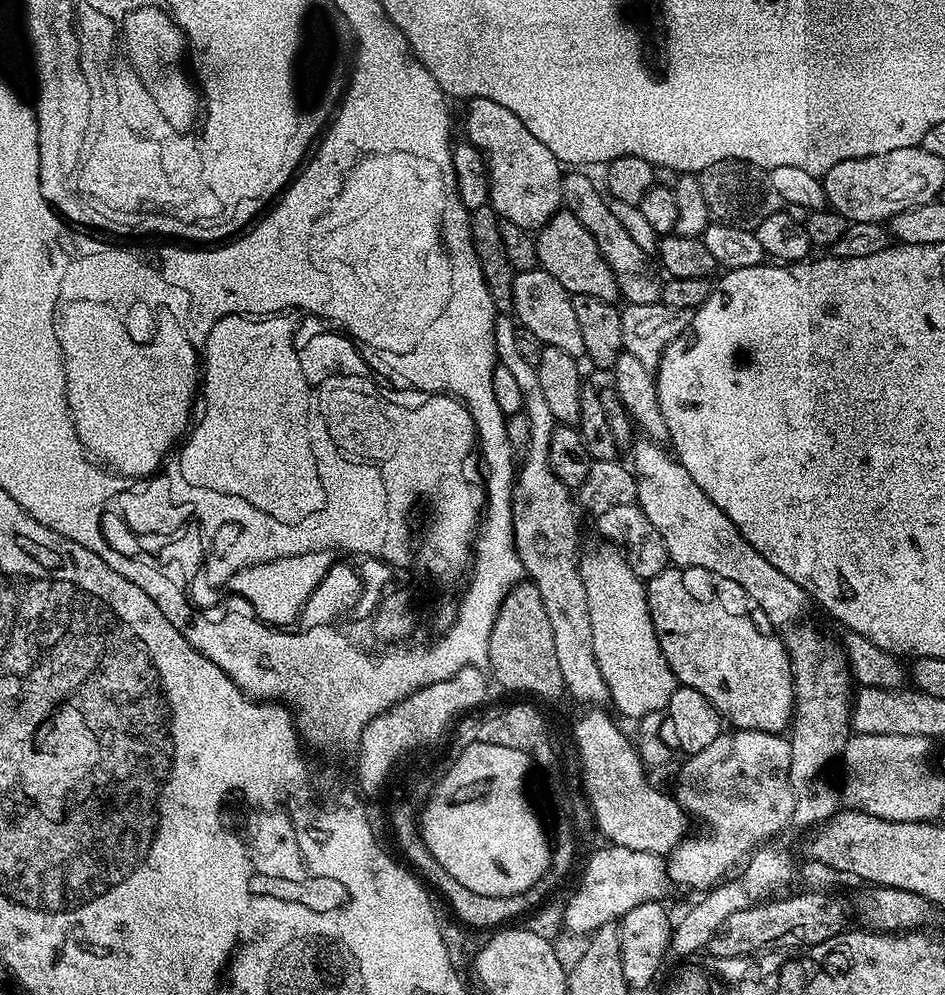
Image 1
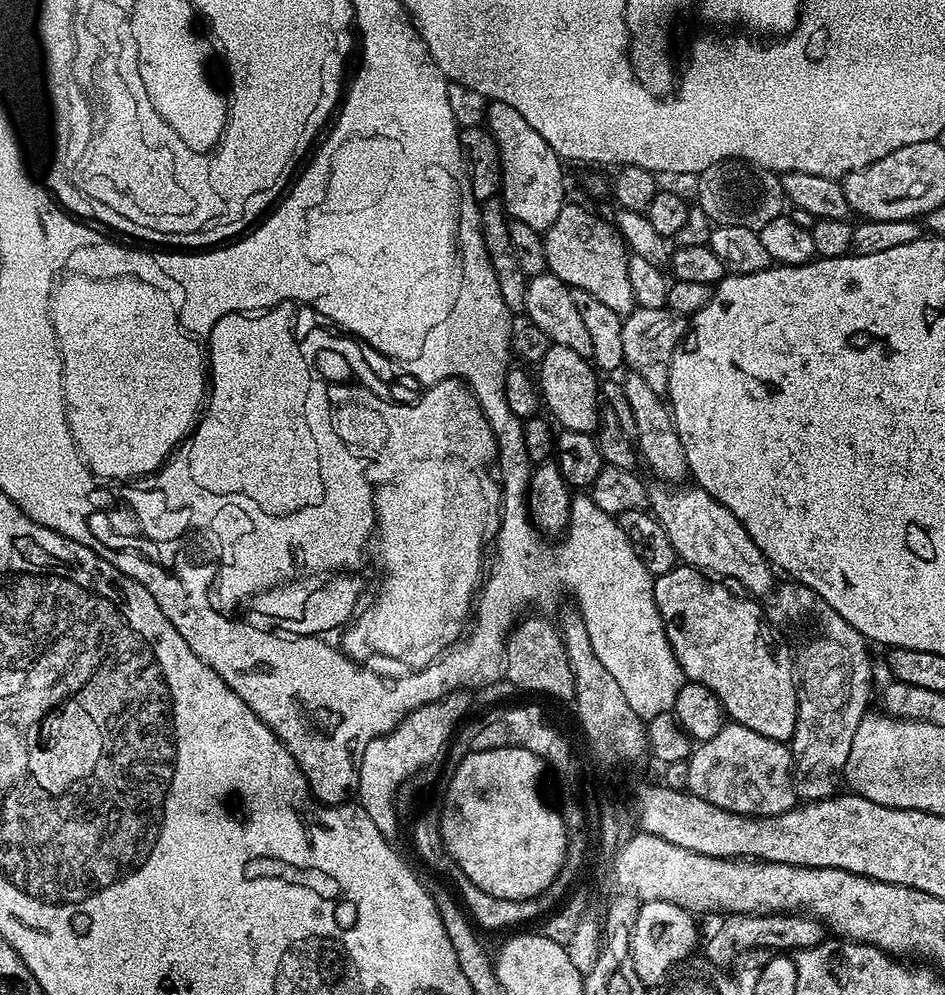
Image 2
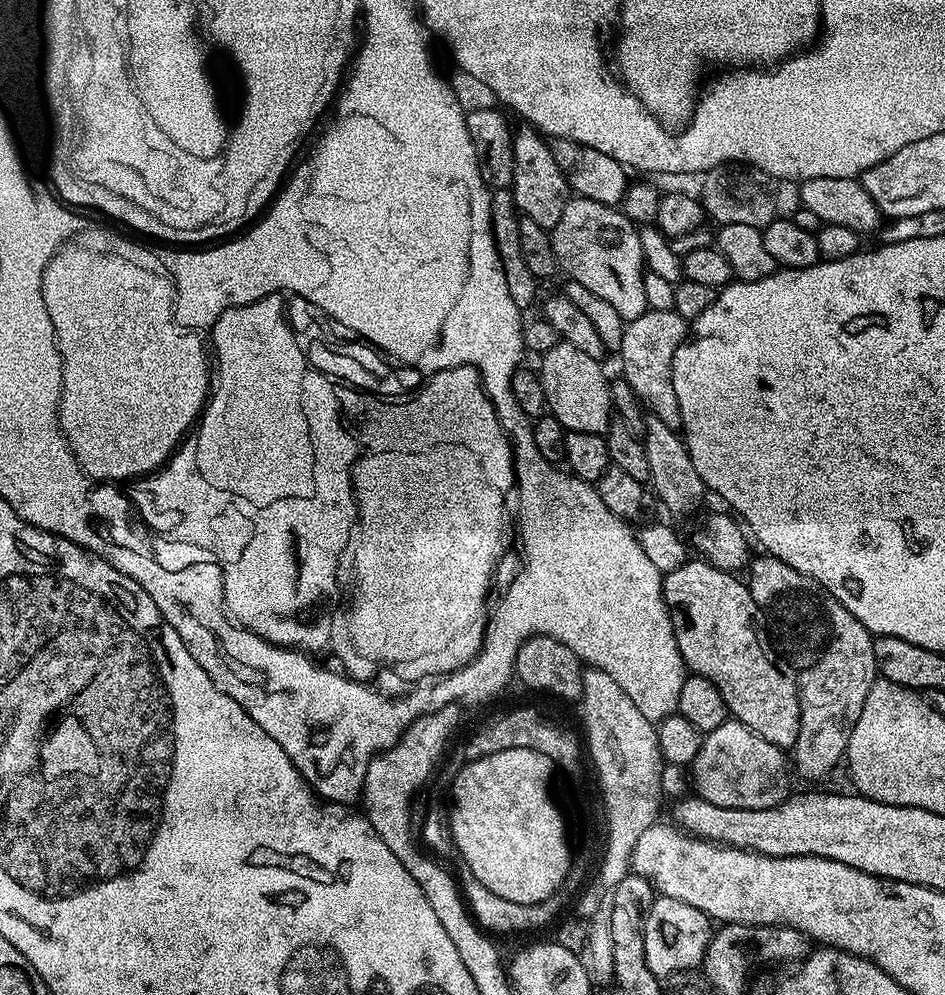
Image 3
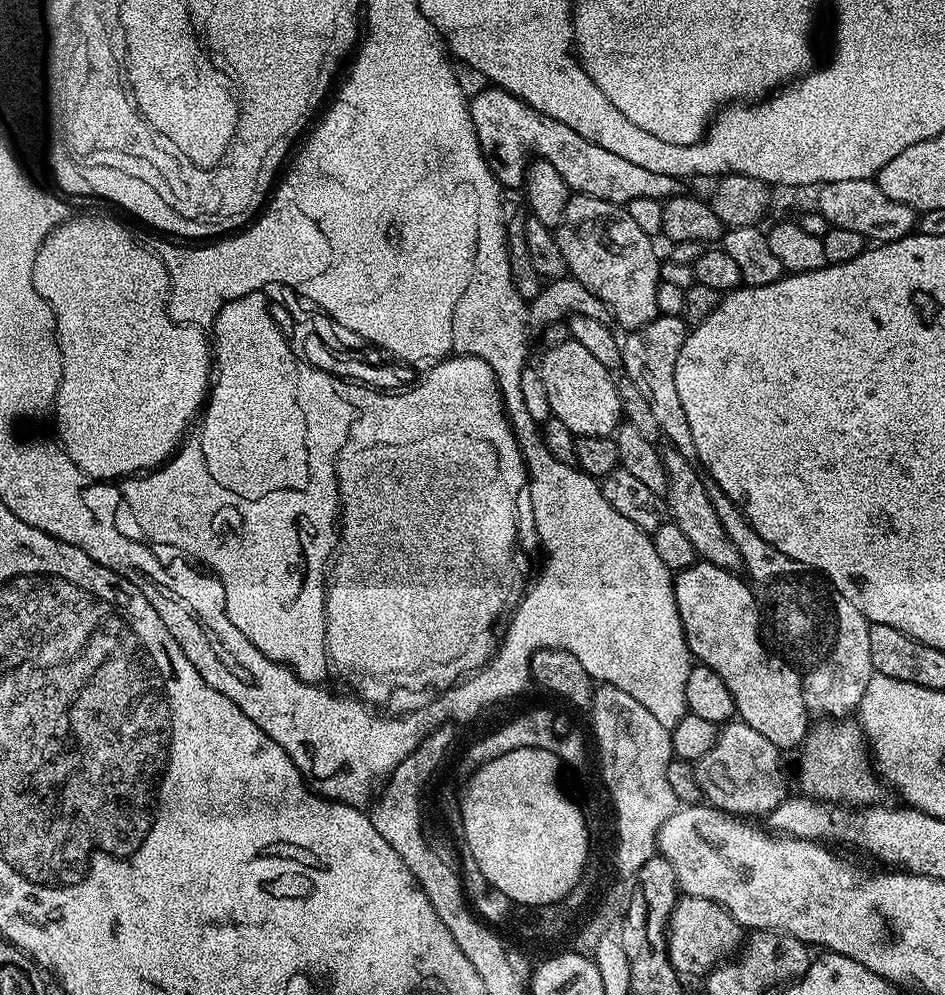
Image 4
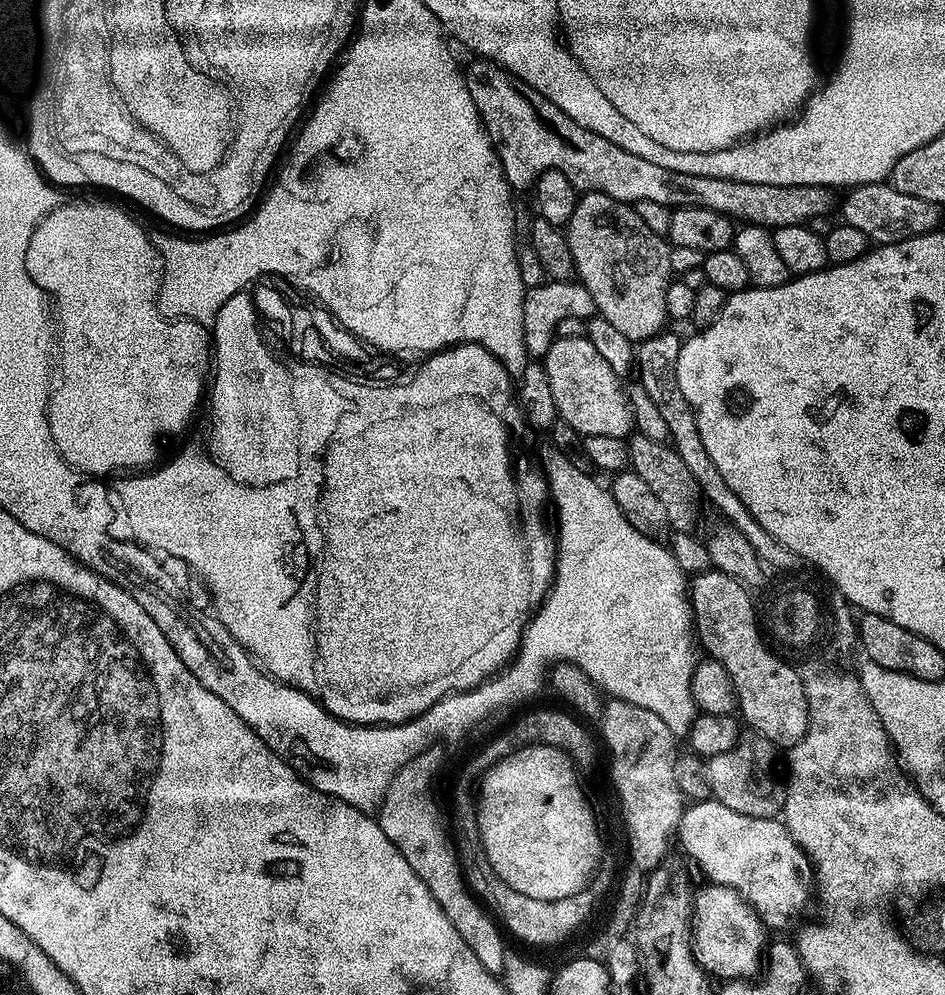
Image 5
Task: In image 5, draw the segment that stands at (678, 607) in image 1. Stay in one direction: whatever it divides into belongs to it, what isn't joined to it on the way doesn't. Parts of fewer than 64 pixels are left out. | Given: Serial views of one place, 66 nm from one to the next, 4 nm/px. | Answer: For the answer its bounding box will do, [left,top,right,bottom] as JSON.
[690,570,808,749]

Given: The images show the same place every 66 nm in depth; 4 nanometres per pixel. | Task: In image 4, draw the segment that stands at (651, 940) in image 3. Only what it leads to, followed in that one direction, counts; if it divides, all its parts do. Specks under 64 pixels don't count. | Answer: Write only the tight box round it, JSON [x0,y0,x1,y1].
[666,895,741,978]

